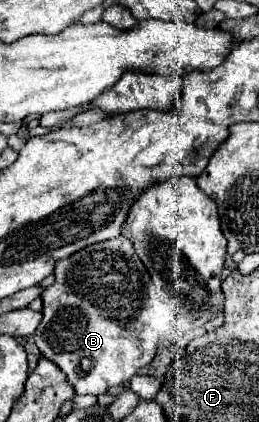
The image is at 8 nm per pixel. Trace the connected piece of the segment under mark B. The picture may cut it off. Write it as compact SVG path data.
M126 236L86 246L76 254L58 260L54 276L56 282L42 294L44 318L34 332L34 340L40 354L66 374L66 380L76 394L106 394L108 390L132 380L140 368L152 362L156 344L160 340L160 328L152 328L154 324L146 316L150 312L144 288L148 286L150 276L146 274L144 264L136 256L132 242Z

